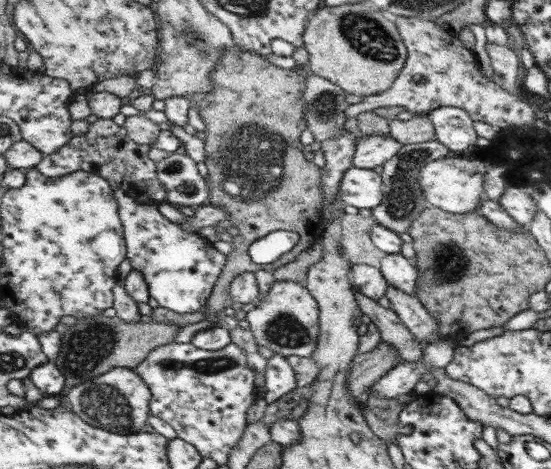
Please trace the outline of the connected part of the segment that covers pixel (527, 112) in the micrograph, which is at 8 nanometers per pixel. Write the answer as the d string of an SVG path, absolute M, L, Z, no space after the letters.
M398 16L394 24L406 46L405 67L385 92L362 96L363 112L395 105L404 107L413 115L426 115L436 107L458 107L468 113L472 122L480 121L498 128L533 123L533 107L483 76L473 51L462 46L452 31L444 30L430 20L415 17Z

